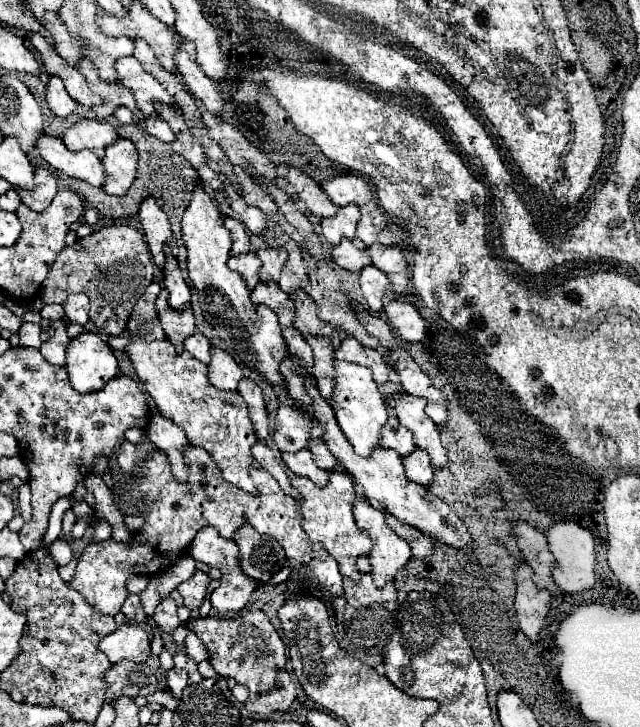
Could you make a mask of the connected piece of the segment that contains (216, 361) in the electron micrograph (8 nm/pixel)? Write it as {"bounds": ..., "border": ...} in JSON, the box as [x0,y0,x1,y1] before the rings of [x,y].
{"bounds":[208,348,244,390],"border":[[[210,348],[210,364],[208,378],[220,390],[236,390],[238,380],[244,378],[242,368],[234,362],[234,358],[220,348]]]}

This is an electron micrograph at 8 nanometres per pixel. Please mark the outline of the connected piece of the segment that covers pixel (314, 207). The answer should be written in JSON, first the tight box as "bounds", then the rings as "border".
{"bounds":[282,166,338,218],"border":[[[284,166],[282,170],[286,170],[284,178],[286,182],[296,190],[298,198],[308,206],[308,210],[320,218],[328,218],[334,216],[334,212],[338,210],[336,204],[332,204],[332,200],[322,192],[320,184],[316,184],[310,176],[306,176],[304,172],[292,168],[292,166]]]}

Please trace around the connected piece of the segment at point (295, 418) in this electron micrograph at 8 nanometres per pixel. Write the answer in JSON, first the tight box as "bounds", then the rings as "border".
{"bounds":[274,404,312,452],"border":[[[280,404],[274,420],[274,440],[282,452],[298,452],[308,448],[312,418],[294,406]]]}

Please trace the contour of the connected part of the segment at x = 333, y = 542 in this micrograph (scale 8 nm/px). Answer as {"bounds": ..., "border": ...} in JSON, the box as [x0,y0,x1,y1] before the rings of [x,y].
{"bounds":[292,472,372,580],"border":[[[330,472],[328,484],[326,486],[316,486],[312,480],[296,476],[292,478],[292,486],[300,492],[300,496],[304,498],[302,502],[298,502],[298,508],[302,512],[302,528],[308,534],[308,538],[312,542],[322,542],[322,546],[328,550],[330,556],[336,558],[342,576],[348,576],[352,580],[360,580],[358,568],[356,568],[356,558],[362,554],[368,554],[372,548],[372,540],[362,534],[362,530],[356,528],[354,524],[354,516],[352,516],[352,500],[354,500],[354,482],[350,480],[348,474]]]}

